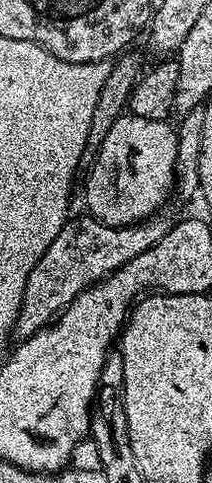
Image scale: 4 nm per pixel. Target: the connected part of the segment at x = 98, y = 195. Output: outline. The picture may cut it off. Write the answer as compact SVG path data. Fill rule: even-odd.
M124 113L103 139L99 152L88 167L85 206L92 217L108 226L133 226L153 217L175 190L177 132L168 121L143 120Z

